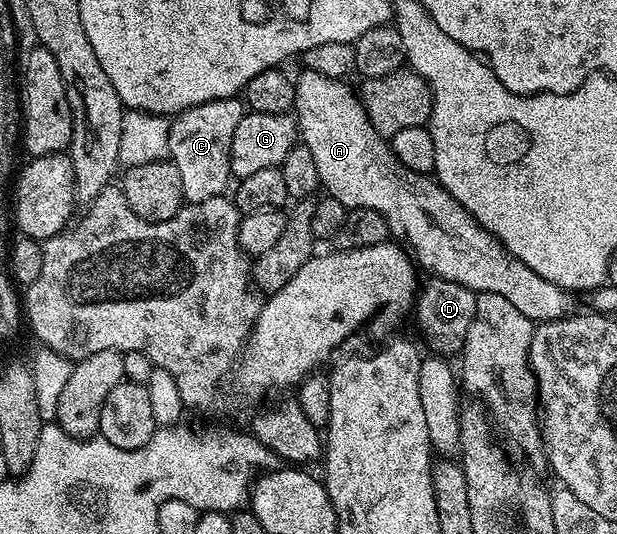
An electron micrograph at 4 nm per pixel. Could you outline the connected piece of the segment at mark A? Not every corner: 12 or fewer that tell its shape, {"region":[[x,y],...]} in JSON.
{"region":[[297,74],[300,141],[423,270],[535,323],[571,294],[408,171],[345,80]]}

